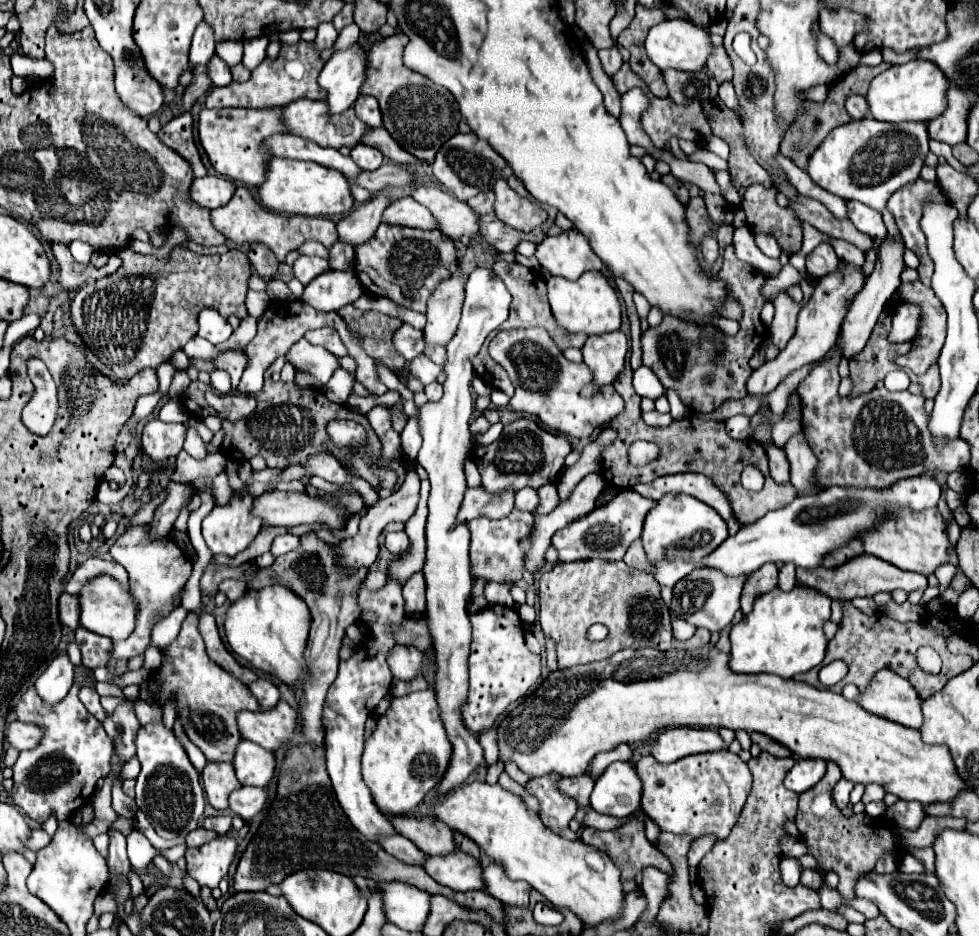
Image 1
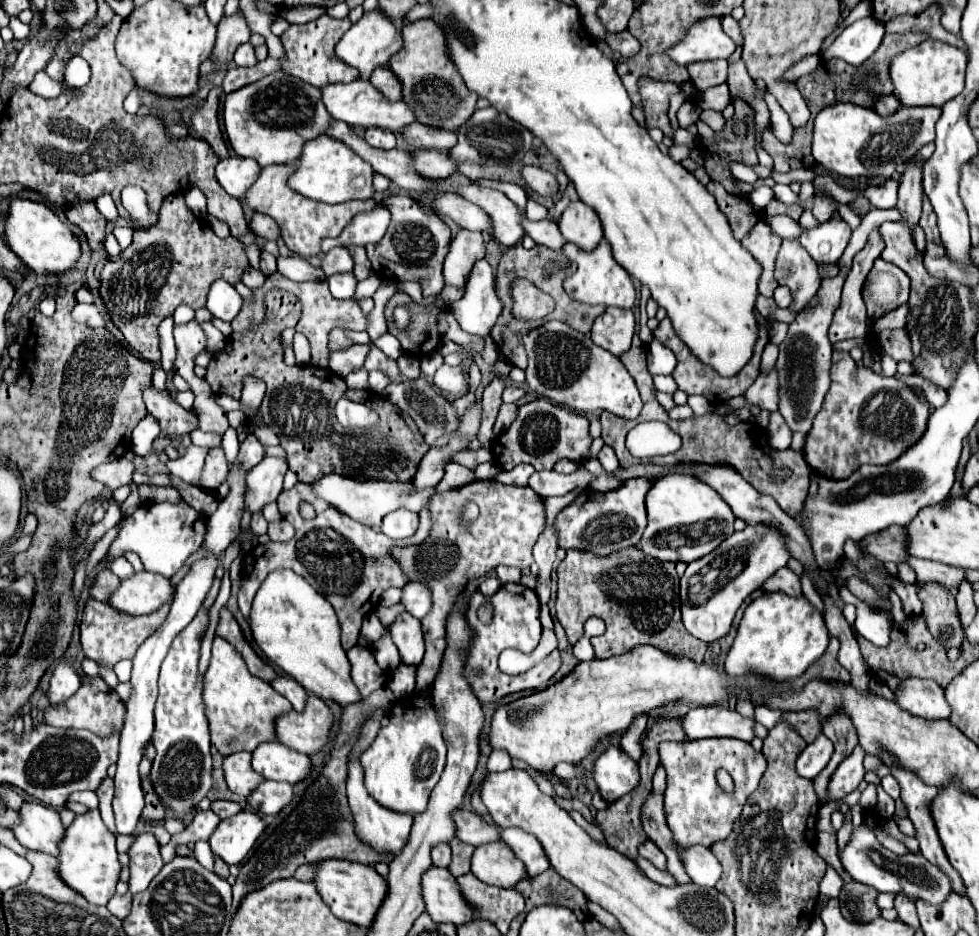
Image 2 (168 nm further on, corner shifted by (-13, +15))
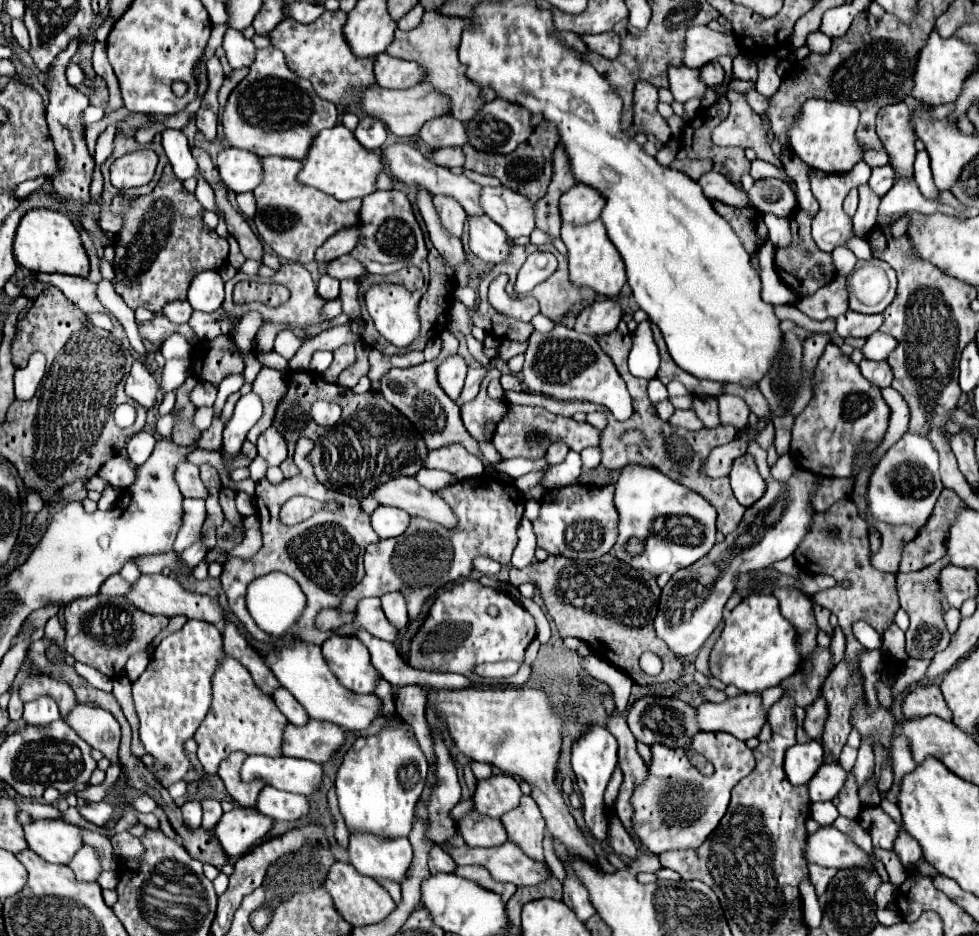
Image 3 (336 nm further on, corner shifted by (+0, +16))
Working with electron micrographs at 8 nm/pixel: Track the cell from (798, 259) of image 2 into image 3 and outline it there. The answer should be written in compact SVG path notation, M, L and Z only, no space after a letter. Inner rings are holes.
M764 214L764 224L768 228L768 240L772 242L774 248L786 248L788 244L792 244L788 218L778 218L774 214Z

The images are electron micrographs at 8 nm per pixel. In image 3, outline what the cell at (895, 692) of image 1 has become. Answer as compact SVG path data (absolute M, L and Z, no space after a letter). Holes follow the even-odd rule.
M918 684L916 688L912 688L902 702L902 714L906 718L914 718L914 716L928 716L928 714L936 714L944 720L952 718L952 712L948 710L942 692L936 684Z

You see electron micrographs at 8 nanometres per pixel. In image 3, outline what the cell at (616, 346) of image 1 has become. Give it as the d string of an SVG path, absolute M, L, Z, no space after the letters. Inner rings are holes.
M598 300L578 314L576 332L590 336L608 336L618 328L620 318L622 310L616 300Z

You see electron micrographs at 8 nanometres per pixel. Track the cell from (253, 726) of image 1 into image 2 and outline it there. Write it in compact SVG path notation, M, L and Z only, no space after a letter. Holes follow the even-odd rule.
M309 695L305 711L285 713L277 719L277 737L291 749L297 749L305 755L319 753L333 729L333 713L325 701Z

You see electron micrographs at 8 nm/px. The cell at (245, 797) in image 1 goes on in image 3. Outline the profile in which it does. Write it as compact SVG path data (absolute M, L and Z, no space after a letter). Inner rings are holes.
M266 786L256 800L256 808L276 820L296 820L308 814L308 800L300 794L288 794Z

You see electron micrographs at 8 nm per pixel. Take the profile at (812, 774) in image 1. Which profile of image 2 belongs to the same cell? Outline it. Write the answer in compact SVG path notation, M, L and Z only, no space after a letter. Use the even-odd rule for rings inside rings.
M821 733L813 743L809 743L797 757L797 773L805 779L817 777L833 755L833 743Z

